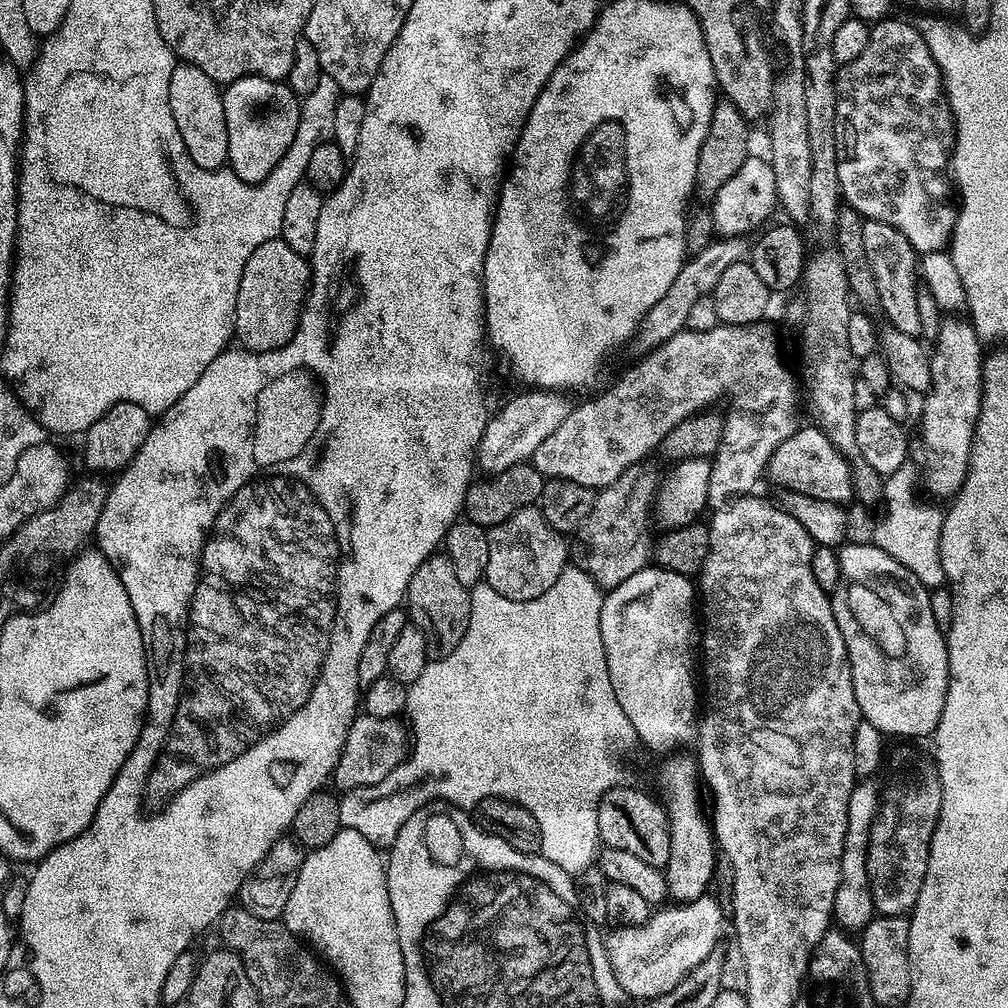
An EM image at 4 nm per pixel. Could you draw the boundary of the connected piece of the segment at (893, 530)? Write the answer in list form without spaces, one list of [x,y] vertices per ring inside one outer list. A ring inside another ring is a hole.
[[[891,496],[886,500],[888,513],[876,528],[875,543],[899,564],[906,566],[906,570],[910,570],[910,574],[914,574],[914,578],[918,578],[918,582],[922,582],[925,588],[931,590],[941,587],[945,583],[940,557],[940,531],[944,512],[941,509],[927,508],[912,496]]]

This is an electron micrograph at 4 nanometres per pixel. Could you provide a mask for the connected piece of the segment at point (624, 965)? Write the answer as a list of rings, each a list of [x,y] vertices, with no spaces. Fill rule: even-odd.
[[[705,894],[696,900],[680,902],[672,906],[676,908],[668,907],[664,906],[653,911],[644,924],[613,927],[613,932],[607,933],[604,941],[610,970],[614,970],[614,978],[618,978],[618,986],[622,986],[627,996],[640,1002],[658,998],[658,994],[666,994],[666,990],[674,990],[674,986],[678,986],[678,982],[682,982],[682,978],[686,978],[686,974],[694,970],[694,966],[698,966],[698,962],[702,962],[702,958],[710,954],[710,950],[718,947],[721,943],[720,935],[724,932],[724,924],[726,928],[726,917],[719,908],[719,902],[711,895]]]

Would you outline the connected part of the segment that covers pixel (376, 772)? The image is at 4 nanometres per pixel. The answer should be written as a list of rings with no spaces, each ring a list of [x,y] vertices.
[[[357,715],[346,734],[346,746],[342,746],[342,754],[336,763],[334,784],[340,790],[349,788],[365,788],[371,784],[382,782],[386,774],[390,774],[403,760],[410,755],[410,732],[395,716],[390,718],[374,718]]]

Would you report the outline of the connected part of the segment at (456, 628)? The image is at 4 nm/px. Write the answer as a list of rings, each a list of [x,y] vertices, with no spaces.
[[[447,554],[427,556],[422,566],[414,570],[406,597],[406,611],[411,623],[422,630],[426,638],[429,660],[441,660],[458,650],[458,642],[462,642],[462,634],[466,634],[470,622],[471,597],[469,585],[458,582],[458,574],[454,574],[454,566]]]

